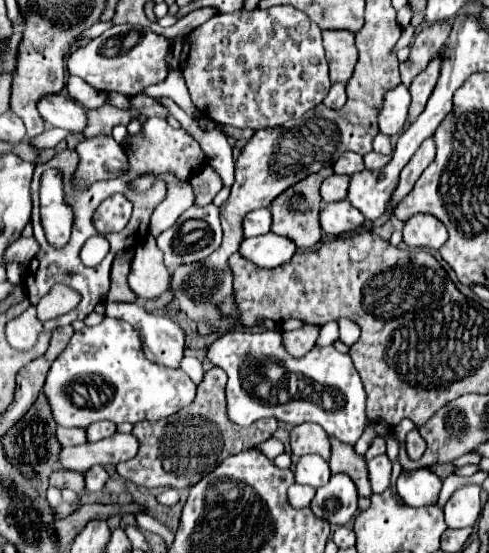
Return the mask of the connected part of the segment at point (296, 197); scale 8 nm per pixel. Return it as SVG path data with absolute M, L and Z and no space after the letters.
M325 167L319 173L313 173L299 181L297 185L289 187L285 193L281 193L273 203L271 203L271 215L273 215L273 225L271 231L277 235L285 235L299 249L309 249L315 243L321 241L321 225L319 225L319 211L321 211L321 195L319 195L319 185L325 177L333 175L333 167Z

